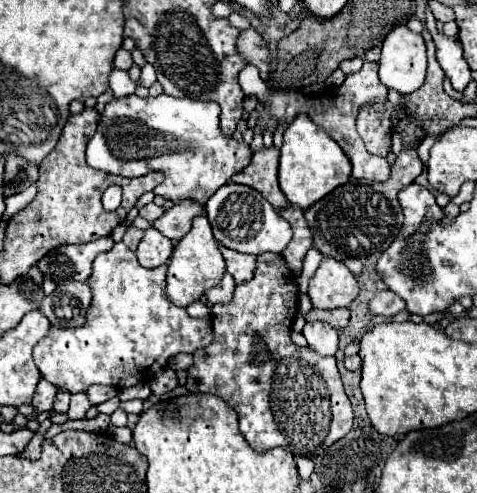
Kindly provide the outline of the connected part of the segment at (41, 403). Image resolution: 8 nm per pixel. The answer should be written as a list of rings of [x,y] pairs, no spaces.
[[[44,378],[40,380],[36,392],[34,392],[34,400],[32,400],[32,406],[34,406],[34,414],[28,416],[28,420],[36,420],[42,412],[46,410],[52,410],[52,402],[54,402],[54,396],[56,396],[56,386],[46,382]]]

